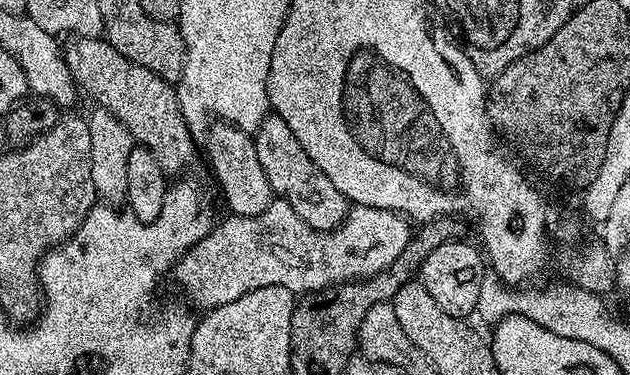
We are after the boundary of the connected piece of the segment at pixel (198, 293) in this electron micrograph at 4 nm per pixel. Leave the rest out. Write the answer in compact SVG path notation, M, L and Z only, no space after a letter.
M272 199L271 205L265 210L261 210L261 214L256 216L232 216L228 215L227 220L223 220L212 227L211 232L205 237L201 238L201 242L197 242L189 249L188 252L175 264L173 269L173 277L180 284L181 287L187 291L187 296L195 304L200 304L203 310L210 310L221 306L225 302L233 302L233 298L241 298L241 294L249 294L249 290L257 290L265 286L285 286L285 290L294 292L296 294L306 294L309 292L322 292L330 289L332 286L339 286L335 284L343 284L346 280L355 280L354 282L363 282L368 278L377 276L381 270L385 270L394 260L401 254L401 250L405 250L405 246L411 241L413 235L413 228L403 221L404 217L397 212L390 212L389 210L381 210L373 206L354 205L348 211L347 217L344 218L343 223L339 227L334 228L331 232L317 232L310 228L306 222L301 219L293 210L293 206L289 206L281 199Z

